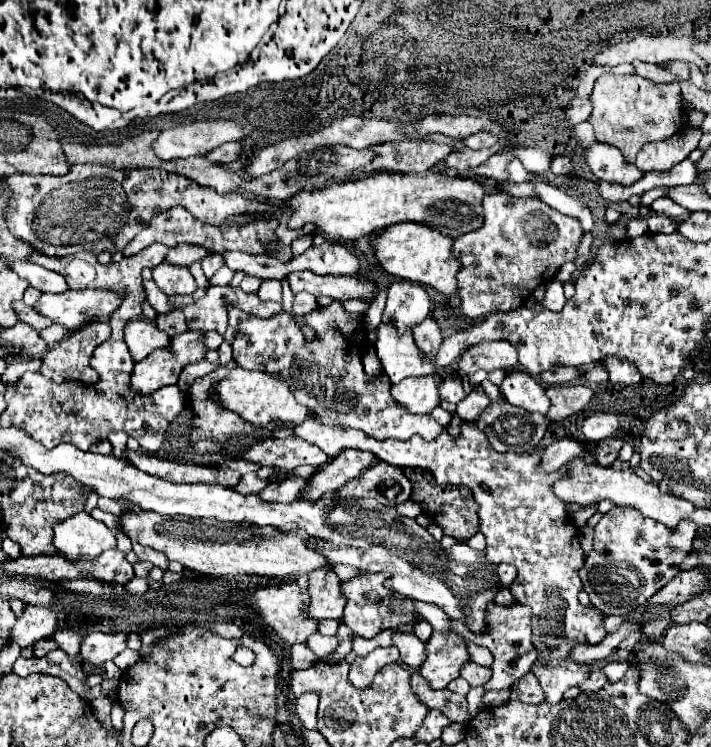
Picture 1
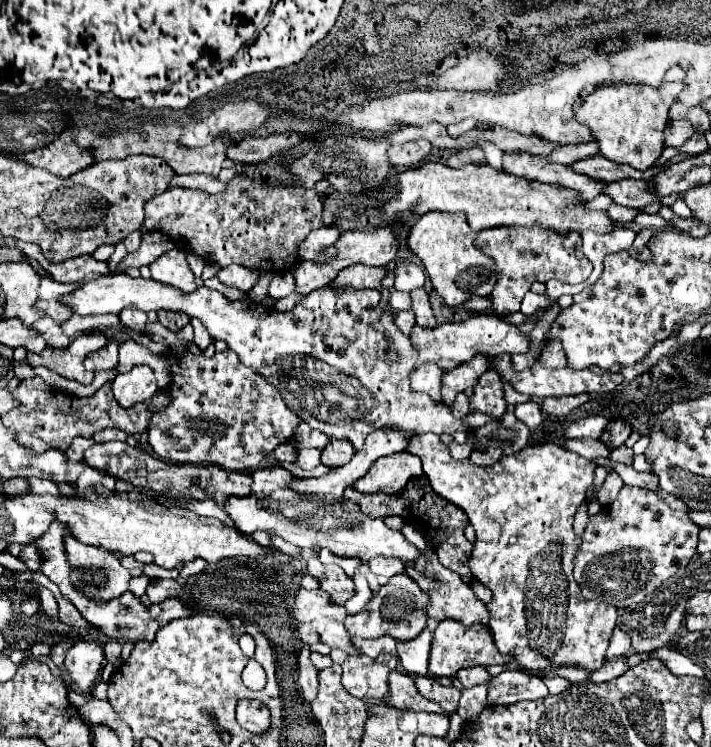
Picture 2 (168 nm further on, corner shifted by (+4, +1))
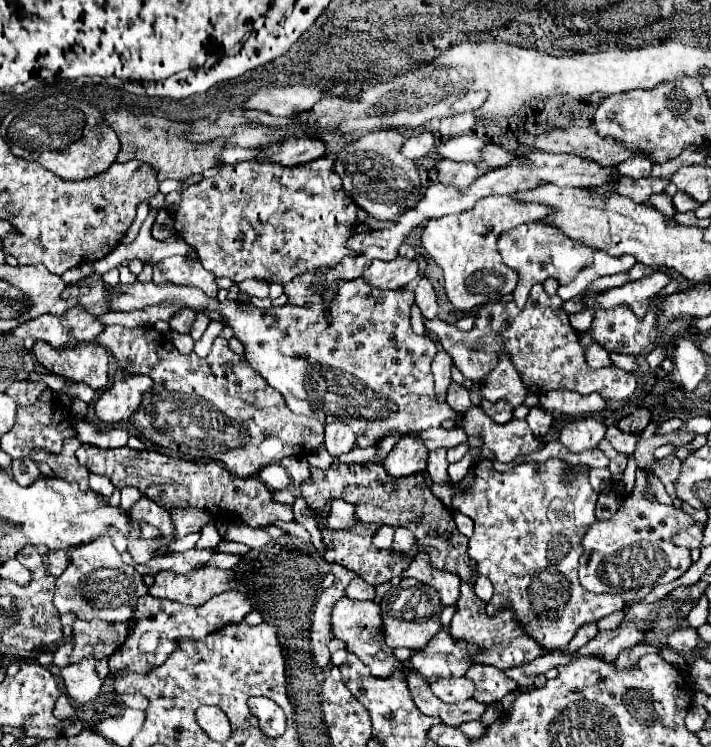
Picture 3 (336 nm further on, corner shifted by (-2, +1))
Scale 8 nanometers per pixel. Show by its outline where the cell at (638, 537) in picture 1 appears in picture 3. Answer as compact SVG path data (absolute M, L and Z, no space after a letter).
M637 473L635 489L625 497L619 511L609 521L593 523L583 537L579 579L587 591L621 595L623 601L643 599L653 587L679 579L691 567L689 549L675 547L671 537L683 527L691 527L693 517L681 509L649 501L645 487L645 475Z

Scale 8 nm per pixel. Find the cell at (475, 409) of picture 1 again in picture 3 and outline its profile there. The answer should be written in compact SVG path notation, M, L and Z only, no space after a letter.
M501 355L495 369L491 369L481 381L483 399L497 403L499 399L507 399L513 407L521 405L527 395L527 387L521 383L519 371L511 363L509 355Z

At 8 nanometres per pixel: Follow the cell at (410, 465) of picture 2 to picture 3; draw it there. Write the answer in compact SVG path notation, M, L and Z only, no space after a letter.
M403 435L403 439L399 439L399 443L387 455L383 467L391 477L405 477L425 471L427 457L427 447L423 447L415 435Z

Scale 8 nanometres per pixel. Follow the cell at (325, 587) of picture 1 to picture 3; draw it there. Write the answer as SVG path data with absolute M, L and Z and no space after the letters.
M361 577L353 579L347 587L347 597L349 599L357 599L357 601L373 601L375 599L375 587L365 583Z

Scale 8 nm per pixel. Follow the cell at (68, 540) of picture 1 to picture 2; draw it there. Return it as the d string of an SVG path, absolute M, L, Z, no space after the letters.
M69 533L63 539L65 539L67 561L71 563L71 581L87 597L93 597L97 601L109 601L129 589L131 573L129 573L129 569L125 569L119 563L119 559L115 557L113 551L101 551L99 547L89 547L89 545L77 543L77 539L73 539L73 535L69 535Z

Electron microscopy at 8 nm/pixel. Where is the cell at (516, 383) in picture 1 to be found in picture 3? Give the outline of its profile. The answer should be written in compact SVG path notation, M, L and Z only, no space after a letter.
M533 407L531 413L527 415L527 423L533 431L533 435L537 437L543 437L547 435L547 431L551 429L551 423L553 423L553 417L549 413L545 413L541 407Z

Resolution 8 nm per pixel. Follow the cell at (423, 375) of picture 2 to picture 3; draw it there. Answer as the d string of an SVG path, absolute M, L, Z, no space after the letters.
M439 351L431 363L431 371L435 377L435 397L443 403L447 395L447 387L451 383L451 355L447 351Z

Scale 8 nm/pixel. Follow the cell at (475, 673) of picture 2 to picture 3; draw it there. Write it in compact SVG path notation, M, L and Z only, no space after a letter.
M473 665L467 671L467 677L475 683L473 699L479 703L485 703L485 705L501 701L507 693L511 693L519 687L501 669L491 667L491 665Z

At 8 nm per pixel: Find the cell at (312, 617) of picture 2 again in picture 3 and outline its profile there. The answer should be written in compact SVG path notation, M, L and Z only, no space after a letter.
M343 597L335 603L333 615L331 615L333 635L339 637L341 641L345 641L347 651L355 653L363 663L367 663L375 677L387 679L387 677L391 677L393 669L403 669L403 661L399 661L393 655L393 649L383 643L383 635L379 635L379 627L383 627L381 621L383 619L381 619L379 605L375 605L373 601L351 601L347 597Z

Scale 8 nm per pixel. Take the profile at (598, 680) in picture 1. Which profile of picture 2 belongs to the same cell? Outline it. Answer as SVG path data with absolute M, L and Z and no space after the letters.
M623 659L607 661L601 669L597 669L597 671L589 677L589 681L591 681L591 683L605 683L605 681L611 681L611 679L623 675L625 671L627 671L627 665L625 665Z

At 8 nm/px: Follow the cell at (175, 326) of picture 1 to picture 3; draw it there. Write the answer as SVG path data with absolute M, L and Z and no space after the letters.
M181 309L179 313L173 315L173 319L169 321L169 325L177 333L189 333L193 321L195 321L195 313L193 311L187 311L187 309Z

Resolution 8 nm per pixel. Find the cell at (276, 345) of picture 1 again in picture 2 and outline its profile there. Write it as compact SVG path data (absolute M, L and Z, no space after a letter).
M119 273L119 275L113 275L113 277L97 277L97 279L91 279L91 281L83 283L81 287L77 287L75 291L71 291L71 293L67 293L67 295L61 295L57 301L61 301L63 305L71 307L71 311L77 313L77 315L121 313L121 309L125 309L125 307L137 307L137 309L141 309L141 311L145 311L145 313L149 313L149 311L159 311L159 309L187 313L189 317L195 317L195 319L199 319L201 323L205 323L205 327L209 329L209 333L213 335L213 339L225 341L225 343L229 345L229 349L235 351L235 353L239 355L239 359L241 359L243 365L247 365L247 367L251 367L253 371L257 371L257 373L261 373L263 377L267 377L267 381L273 383L273 385L281 391L281 397L285 399L285 403L289 405L289 409L295 411L303 421L307 421L313 429L317 429L317 431L329 435L331 439L347 439L347 441L351 441L355 449L361 449L361 447L365 445L365 437L367 437L369 433L373 433L373 431L377 431L377 429L385 429L385 427L397 427L397 429L401 429L401 431L411 431L411 433L415 433L415 435L421 435L421 433L431 431L431 433L435 433L435 435L451 435L455 441L465 443L469 425L463 425L459 419L455 419L455 417L451 415L451 409L449 409L445 403L433 403L433 401L429 399L429 395L411 391L411 387L409 387L409 373L415 369L417 353L415 353L415 349L411 347L407 335L403 335L403 333L395 327L393 317L391 317L389 313L383 313L383 309L379 307L379 297L381 297L381 293L379 293L377 289L361 289L361 291L359 291L359 289L349 289L349 291L345 291L343 295L335 295L335 293L331 291L331 287L321 287L321 289L309 293L309 295L307 295L303 301L299 301L291 311L277 311L277 309L267 309L267 307L263 307L263 305L259 305L259 303L253 303L253 301L247 301L247 299L245 299L243 303L241 303L241 301L229 301L223 293L211 291L211 289L207 289L207 287L199 287L199 289L195 289L193 293L181 293L179 289L175 289L175 287L171 287L171 285L165 285L165 283L159 283L159 281L155 281L155 279L143 279L143 277L133 279L133 277L125 275L125 273Z

